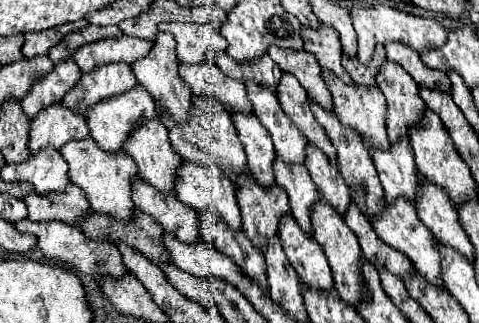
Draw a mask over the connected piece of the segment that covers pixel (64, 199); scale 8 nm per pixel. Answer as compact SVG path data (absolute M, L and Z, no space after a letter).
M69 184L63 194L29 194L23 198L29 210L29 220L33 222L49 222L49 220L61 220L71 226L79 224L85 216L91 214L91 206L81 192L79 186Z

